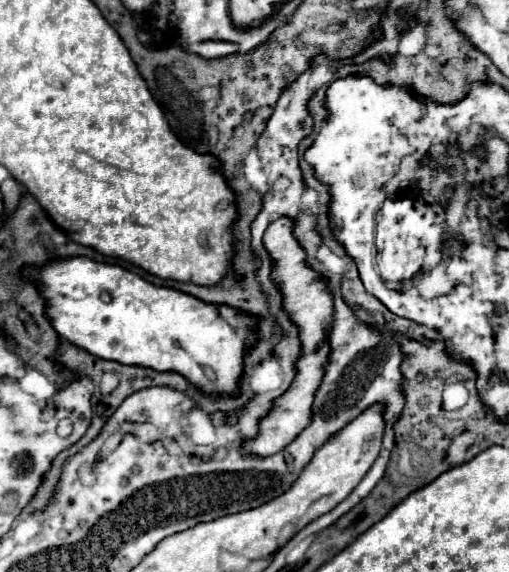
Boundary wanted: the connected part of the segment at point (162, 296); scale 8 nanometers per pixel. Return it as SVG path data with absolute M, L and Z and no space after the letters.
M85 256L59 258L59 262L47 262L39 274L31 274L31 270L23 270L23 274L27 274L27 278L39 278L39 282L43 282L47 318L51 318L51 326L55 326L59 338L71 342L73 346L83 348L97 358L115 360L119 364L145 366L161 372L179 372L191 384L203 388L207 394L239 394L237 380L243 372L243 350L255 344L253 316L245 316L229 306L205 304L195 296L173 288L157 288L145 282L141 276L123 270L121 266L93 262Z

